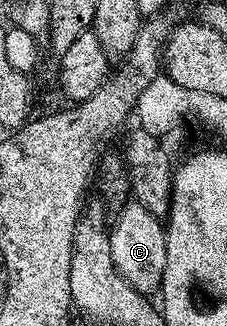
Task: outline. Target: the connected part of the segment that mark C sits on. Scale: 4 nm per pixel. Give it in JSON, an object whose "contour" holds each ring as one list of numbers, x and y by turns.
{"contour":[[135,201,129,203,119,213,118,220,109,228,112,261,120,277,129,287,139,291,141,295,149,296,150,291,157,292,162,286,164,269,168,261,166,228,161,218,153,216,140,203]]}

